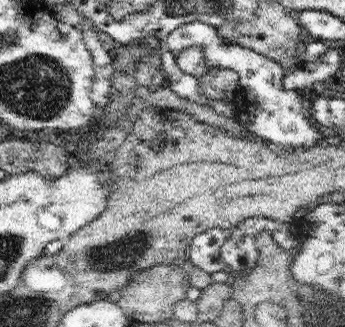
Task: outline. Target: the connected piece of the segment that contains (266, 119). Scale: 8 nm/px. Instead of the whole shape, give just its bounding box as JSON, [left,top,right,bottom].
[165,21,323,148]

